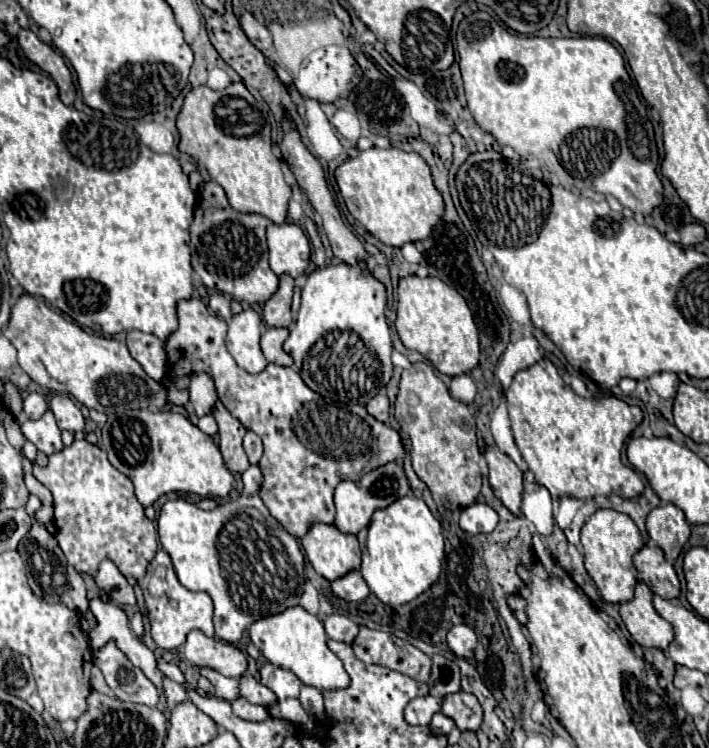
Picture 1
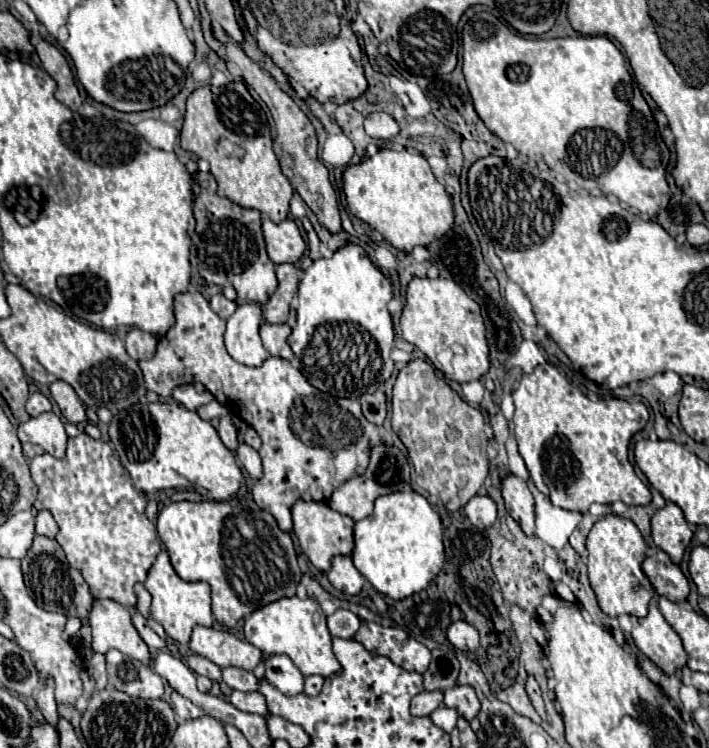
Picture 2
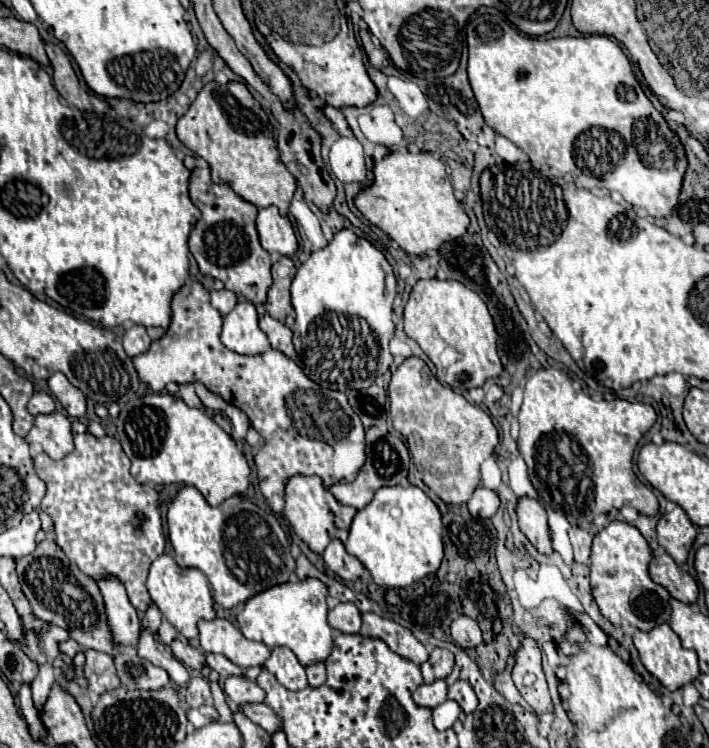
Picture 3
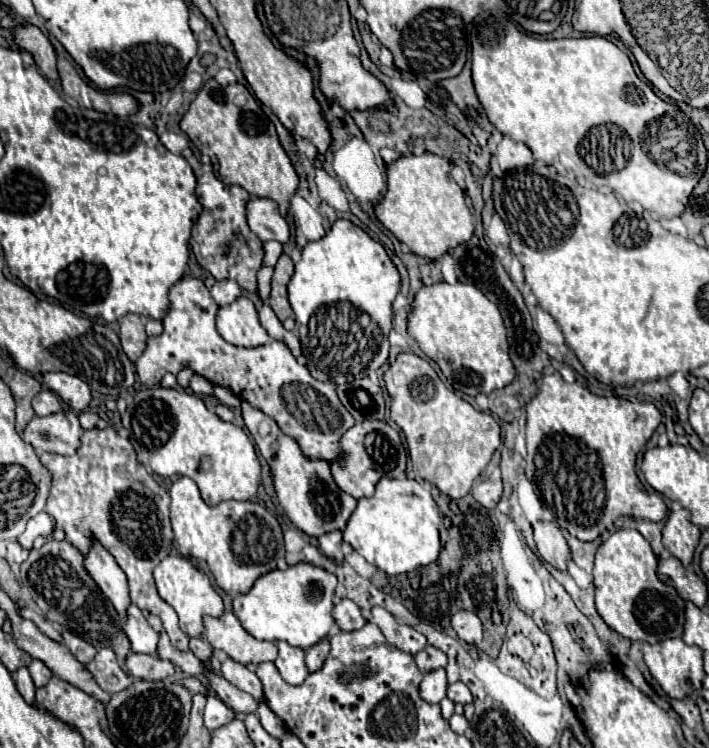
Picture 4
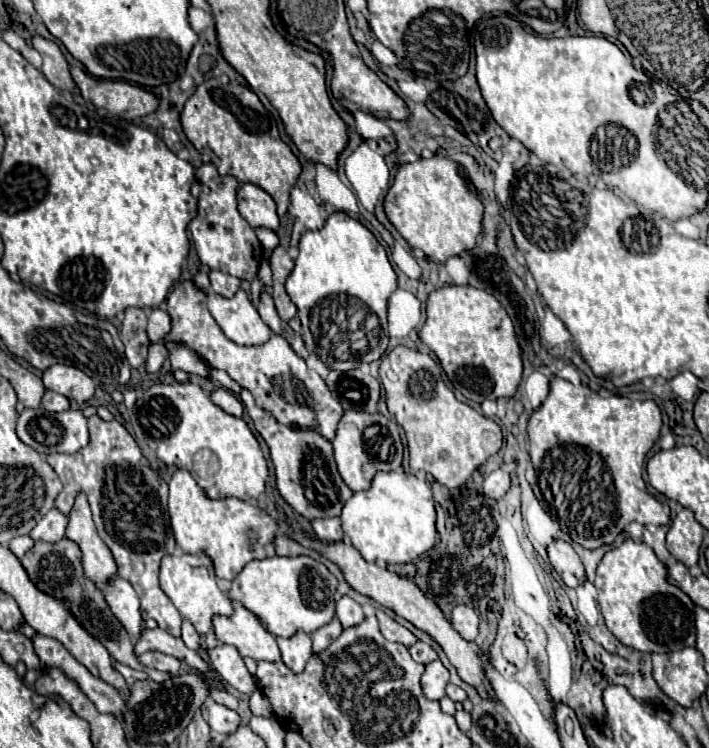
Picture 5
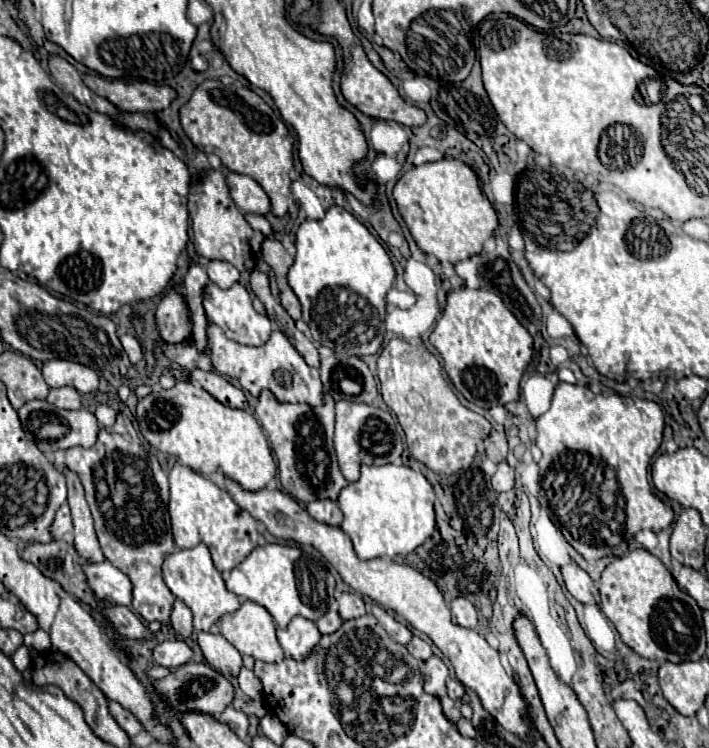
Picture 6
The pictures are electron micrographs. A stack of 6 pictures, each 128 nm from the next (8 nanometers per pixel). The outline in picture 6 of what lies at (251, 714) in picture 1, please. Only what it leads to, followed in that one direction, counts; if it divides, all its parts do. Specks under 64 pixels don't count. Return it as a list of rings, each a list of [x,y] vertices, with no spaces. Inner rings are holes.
[[[198,632],[198,644],[206,662],[212,664],[212,668],[224,672],[224,676],[228,678],[238,676],[242,668],[242,654],[222,634]]]

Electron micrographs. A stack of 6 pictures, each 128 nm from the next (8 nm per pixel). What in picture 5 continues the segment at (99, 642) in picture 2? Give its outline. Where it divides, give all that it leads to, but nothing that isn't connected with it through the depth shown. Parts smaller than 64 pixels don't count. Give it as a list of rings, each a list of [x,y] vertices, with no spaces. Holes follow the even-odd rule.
[[[80,492],[74,500],[74,506],[70,510],[70,522],[68,522],[68,532],[66,538],[76,542],[82,550],[82,564],[84,564],[84,574],[96,582],[98,586],[108,580],[108,576],[116,574],[116,562],[112,560],[112,554],[108,552],[108,546],[100,540],[88,498]]]

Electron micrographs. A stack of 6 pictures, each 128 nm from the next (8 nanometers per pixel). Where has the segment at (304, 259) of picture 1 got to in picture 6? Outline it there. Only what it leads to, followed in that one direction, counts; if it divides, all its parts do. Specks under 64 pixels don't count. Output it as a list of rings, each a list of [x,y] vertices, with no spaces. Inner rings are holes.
[[[228,172],[226,184],[230,188],[232,200],[242,212],[252,212],[262,216],[270,212],[270,198],[254,178],[246,174],[238,174],[238,172]]]

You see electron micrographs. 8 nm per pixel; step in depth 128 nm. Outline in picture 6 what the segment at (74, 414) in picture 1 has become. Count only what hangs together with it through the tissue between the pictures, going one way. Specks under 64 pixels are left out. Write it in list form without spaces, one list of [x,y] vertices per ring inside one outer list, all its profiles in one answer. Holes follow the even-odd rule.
[[[48,360],[42,366],[44,380],[48,380],[50,388],[74,386],[80,394],[88,394],[98,390],[98,374],[94,368],[70,362],[70,360]]]

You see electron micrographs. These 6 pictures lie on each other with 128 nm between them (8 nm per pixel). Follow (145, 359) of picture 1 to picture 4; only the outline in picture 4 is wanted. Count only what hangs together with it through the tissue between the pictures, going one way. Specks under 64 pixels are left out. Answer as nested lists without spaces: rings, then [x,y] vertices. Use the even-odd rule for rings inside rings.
[[[126,314],[124,318],[120,318],[120,342],[130,362],[136,362],[142,356],[146,348],[146,332],[142,316]]]

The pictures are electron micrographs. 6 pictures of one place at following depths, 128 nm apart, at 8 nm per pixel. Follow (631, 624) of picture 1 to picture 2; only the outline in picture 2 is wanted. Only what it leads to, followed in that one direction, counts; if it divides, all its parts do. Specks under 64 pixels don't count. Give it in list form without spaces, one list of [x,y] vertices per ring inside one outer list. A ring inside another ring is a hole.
[[[652,598],[646,618],[632,616],[632,640],[644,656],[664,670],[664,674],[674,674],[688,664],[682,640],[660,614],[656,598]]]

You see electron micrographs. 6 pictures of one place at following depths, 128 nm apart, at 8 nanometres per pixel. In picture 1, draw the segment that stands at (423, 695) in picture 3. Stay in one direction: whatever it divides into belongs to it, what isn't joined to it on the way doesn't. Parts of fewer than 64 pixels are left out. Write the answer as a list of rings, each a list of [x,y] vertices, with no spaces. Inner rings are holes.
[[[430,694],[420,696],[420,698],[414,698],[412,702],[408,702],[404,716],[406,716],[408,724],[412,724],[412,726],[426,726],[426,724],[430,724],[432,716],[436,712],[440,712],[440,706],[442,706],[442,698],[434,698]]]

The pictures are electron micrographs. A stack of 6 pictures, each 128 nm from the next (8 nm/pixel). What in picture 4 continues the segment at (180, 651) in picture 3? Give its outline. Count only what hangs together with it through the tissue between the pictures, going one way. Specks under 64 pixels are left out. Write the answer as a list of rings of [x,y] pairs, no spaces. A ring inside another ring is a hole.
[[[112,426],[92,428],[82,434],[82,446],[74,456],[42,454],[40,462],[52,474],[46,510],[54,516],[56,526],[66,532],[66,540],[86,556],[91,545],[87,534],[94,534],[126,572],[132,602],[138,608],[156,614],[162,620],[170,642],[180,650],[188,650],[188,636],[180,630],[174,608],[160,598],[154,584],[154,566],[158,566],[172,548],[168,516],[170,494],[164,488],[154,490],[148,486],[152,484],[152,476],[138,462],[132,442],[118,436]]]

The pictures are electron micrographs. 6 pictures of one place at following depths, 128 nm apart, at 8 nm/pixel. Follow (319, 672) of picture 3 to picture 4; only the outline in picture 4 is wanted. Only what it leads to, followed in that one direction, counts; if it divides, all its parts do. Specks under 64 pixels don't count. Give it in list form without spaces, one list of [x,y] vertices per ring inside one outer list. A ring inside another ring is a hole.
[[[322,638],[318,644],[308,648],[308,652],[306,652],[306,666],[308,666],[308,670],[314,672],[316,668],[320,668],[320,664],[324,664],[328,652],[330,652],[330,640],[328,638]]]

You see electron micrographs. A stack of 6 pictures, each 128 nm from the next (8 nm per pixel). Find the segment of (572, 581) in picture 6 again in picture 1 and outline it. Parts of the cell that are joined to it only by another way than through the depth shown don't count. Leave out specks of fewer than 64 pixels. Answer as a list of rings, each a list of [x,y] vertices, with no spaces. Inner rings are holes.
[[[496,446],[486,448],[484,458],[490,468],[492,490],[514,516],[522,516],[524,482],[522,482],[520,468],[506,454],[502,454]]]

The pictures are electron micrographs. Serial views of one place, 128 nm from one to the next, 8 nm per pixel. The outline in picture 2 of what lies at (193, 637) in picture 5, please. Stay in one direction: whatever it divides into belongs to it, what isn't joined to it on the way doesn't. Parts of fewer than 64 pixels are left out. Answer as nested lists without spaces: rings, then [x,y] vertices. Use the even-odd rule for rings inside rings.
[[[226,666],[222,668],[222,680],[232,688],[232,690],[242,690],[242,692],[252,692],[258,690],[258,680],[252,672],[242,670],[242,668],[234,668],[234,666]]]

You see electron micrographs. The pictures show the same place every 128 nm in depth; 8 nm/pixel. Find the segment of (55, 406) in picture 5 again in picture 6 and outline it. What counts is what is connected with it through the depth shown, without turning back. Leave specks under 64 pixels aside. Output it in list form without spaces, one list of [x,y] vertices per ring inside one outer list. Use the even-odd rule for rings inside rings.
[[[64,386],[64,388],[50,390],[50,394],[48,394],[46,400],[50,404],[56,404],[58,408],[64,408],[64,410],[80,410],[82,408],[80,394],[72,386]]]

